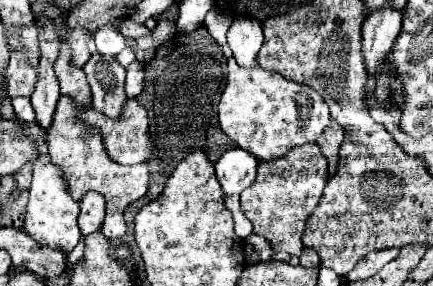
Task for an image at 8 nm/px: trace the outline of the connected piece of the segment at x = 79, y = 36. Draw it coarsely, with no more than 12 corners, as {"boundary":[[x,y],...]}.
{"boundary":[[72,28],[68,34],[72,62],[84,66],[90,58],[90,28]]}

